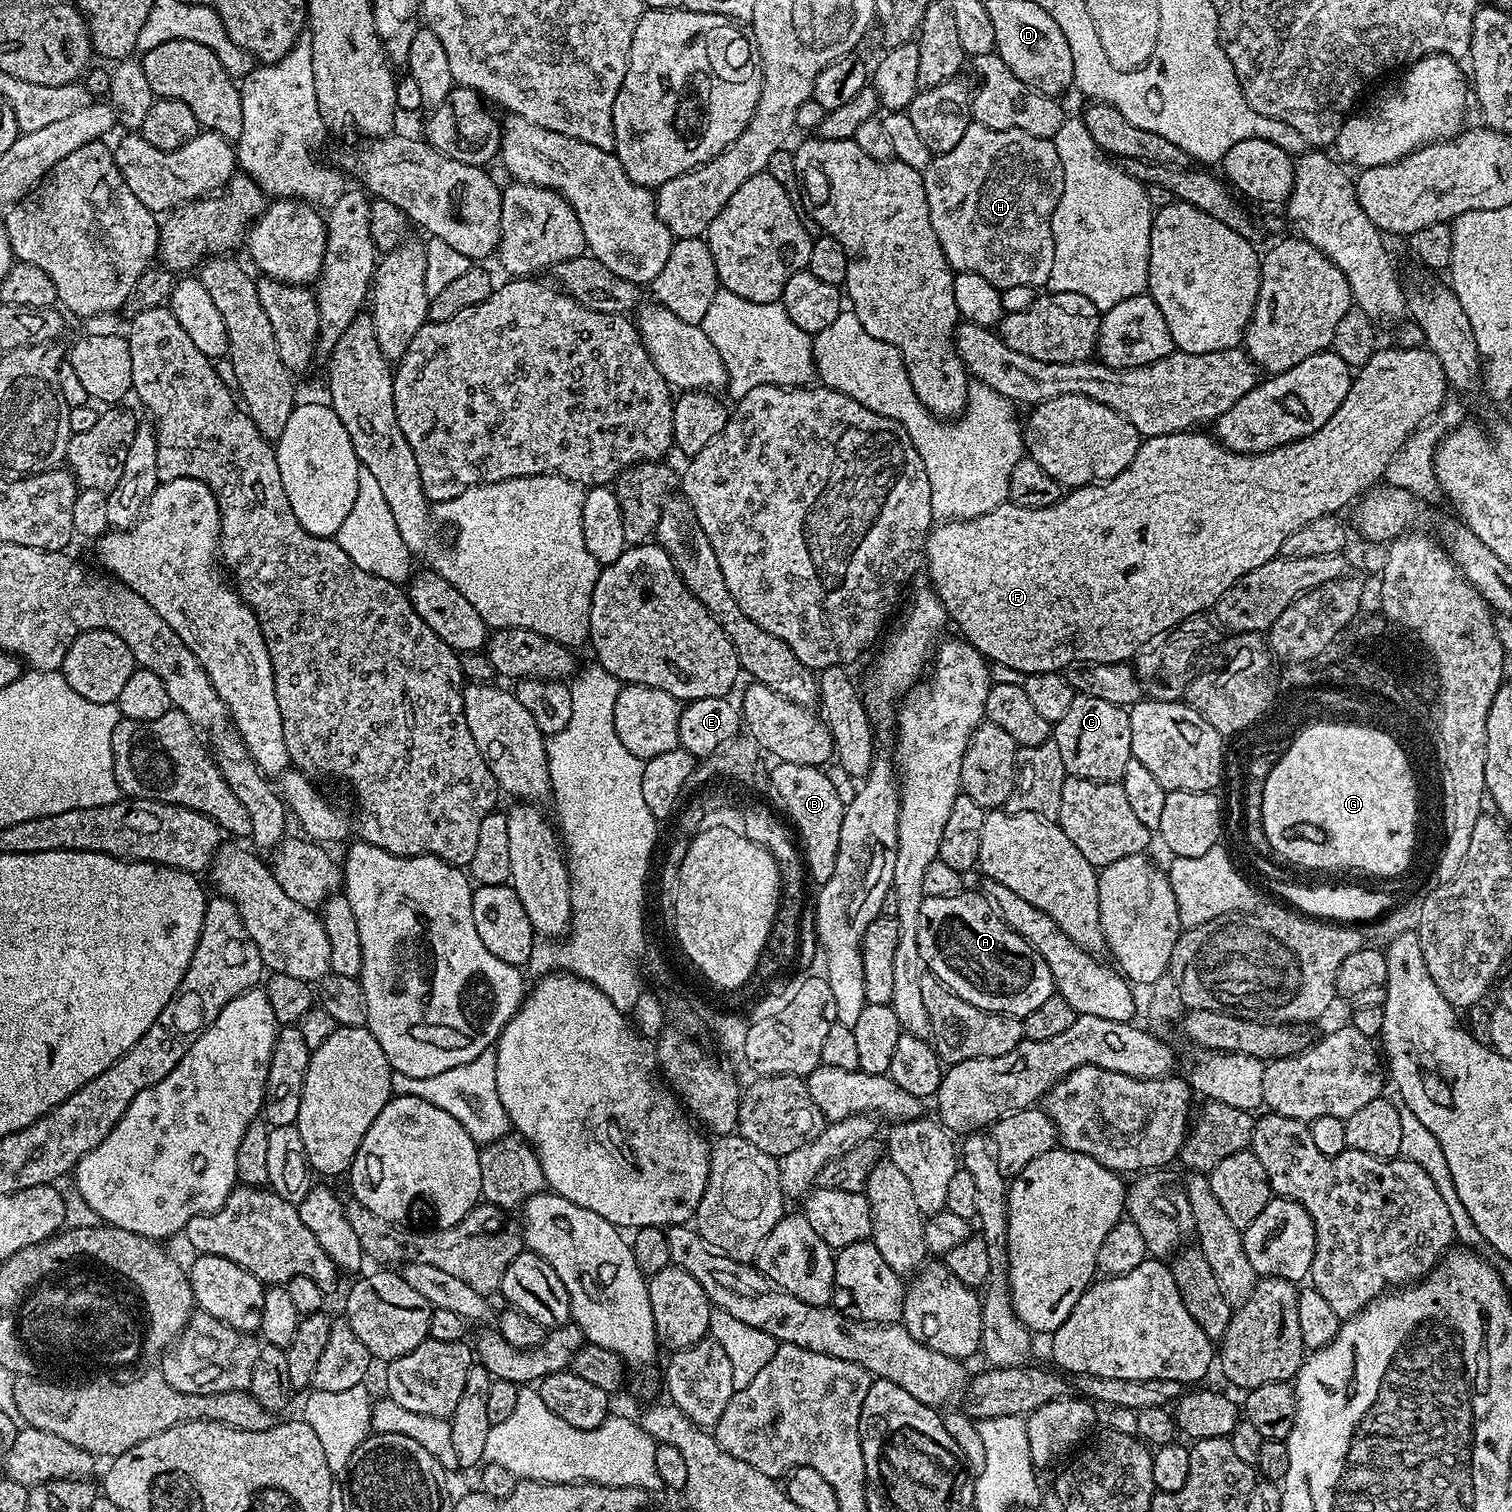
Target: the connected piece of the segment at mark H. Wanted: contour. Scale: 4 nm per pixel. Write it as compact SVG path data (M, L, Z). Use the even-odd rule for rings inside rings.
M975 122L969 123L966 134L962 134L958 146L949 152L941 152L927 168L923 169L924 189L926 190L926 206L930 210L930 226L934 226L934 234L938 238L938 246L942 246L942 254L946 254L946 262L953 273L969 272L986 278L990 286L998 289L1010 286L1030 286L1040 290L1047 285L1050 270L1054 270L1054 234L1052 233L1052 215L1058 206L1058 198L1062 198L1064 175L1062 174L1062 158L1058 158L1055 139L1047 136L1026 134L1022 130L990 130Z

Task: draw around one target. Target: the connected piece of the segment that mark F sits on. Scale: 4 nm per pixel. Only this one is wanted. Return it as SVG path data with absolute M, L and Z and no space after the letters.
M1427 346L1391 347L1377 347L1371 358L1353 375L1350 390L1346 398L1342 398L1342 406L1334 410L1330 422L1326 422L1322 430L1301 440L1265 452L1232 452L1224 447L1215 435L1208 433L1207 436L1206 433L1200 432L1204 430L1149 436L1141 439L1130 466L1126 466L1122 474L1099 484L1088 484L1084 488L1065 491L1060 500L1050 506L1023 508L1005 502L978 518L937 523L928 533L922 552L926 560L928 556L928 576L932 579L930 587L940 599L940 605L944 607L947 619L951 623L952 620L956 623L956 628L960 631L957 633L969 644L974 645L985 660L992 664L1010 666L1010 670L1018 670L1025 674L1059 672L1069 668L1071 664L1123 664L1131 661L1140 652L1143 644L1150 642L1150 638L1176 628L1182 621L1192 616L1207 613L1216 601L1222 598L1222 594L1226 594L1226 590L1230 590L1230 586L1234 586L1234 582L1242 578L1242 574L1250 574L1250 570L1258 570L1262 562L1270 562L1275 556L1279 556L1282 542L1286 542L1286 538L1290 538L1290 534L1294 534L1298 526L1306 526L1306 522L1314 522L1314 518L1343 513L1342 510L1348 503L1351 505L1353 501L1385 479L1390 462L1396 457L1401 446L1407 442L1408 435L1433 414L1439 412L1441 404L1446 399L1442 362L1434 358L1434 354Z

